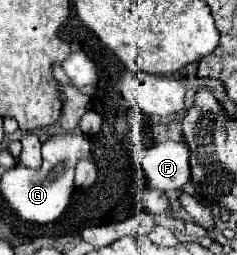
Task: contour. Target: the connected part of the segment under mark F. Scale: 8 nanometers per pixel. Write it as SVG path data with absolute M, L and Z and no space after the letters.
M163 142L151 148L143 148L135 154L139 168L145 174L145 182L161 192L183 188L189 174L189 150L183 142Z

